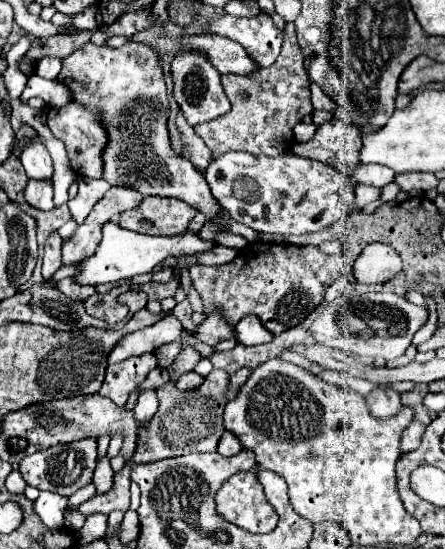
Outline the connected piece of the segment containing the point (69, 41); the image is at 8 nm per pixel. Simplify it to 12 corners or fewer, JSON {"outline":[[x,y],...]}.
{"outline":[[90,30],[76,36],[34,38],[26,56],[70,56],[90,40]]}

